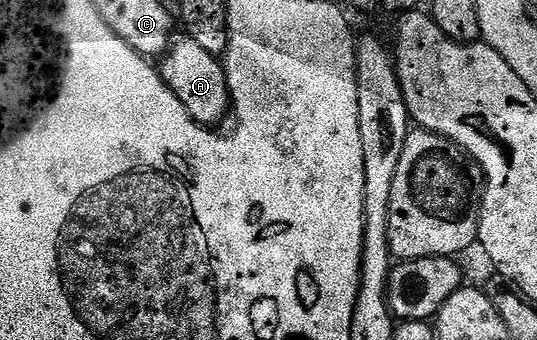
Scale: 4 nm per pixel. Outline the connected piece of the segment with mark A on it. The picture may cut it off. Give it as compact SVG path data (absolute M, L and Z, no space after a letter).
M186 37L179 38L172 42L158 60L157 74L195 123L214 128L215 123L226 117L227 110L231 107L231 87L227 84L227 75L223 72L222 65L219 64L222 62L216 56L205 53L205 49L197 45L197 41Z

